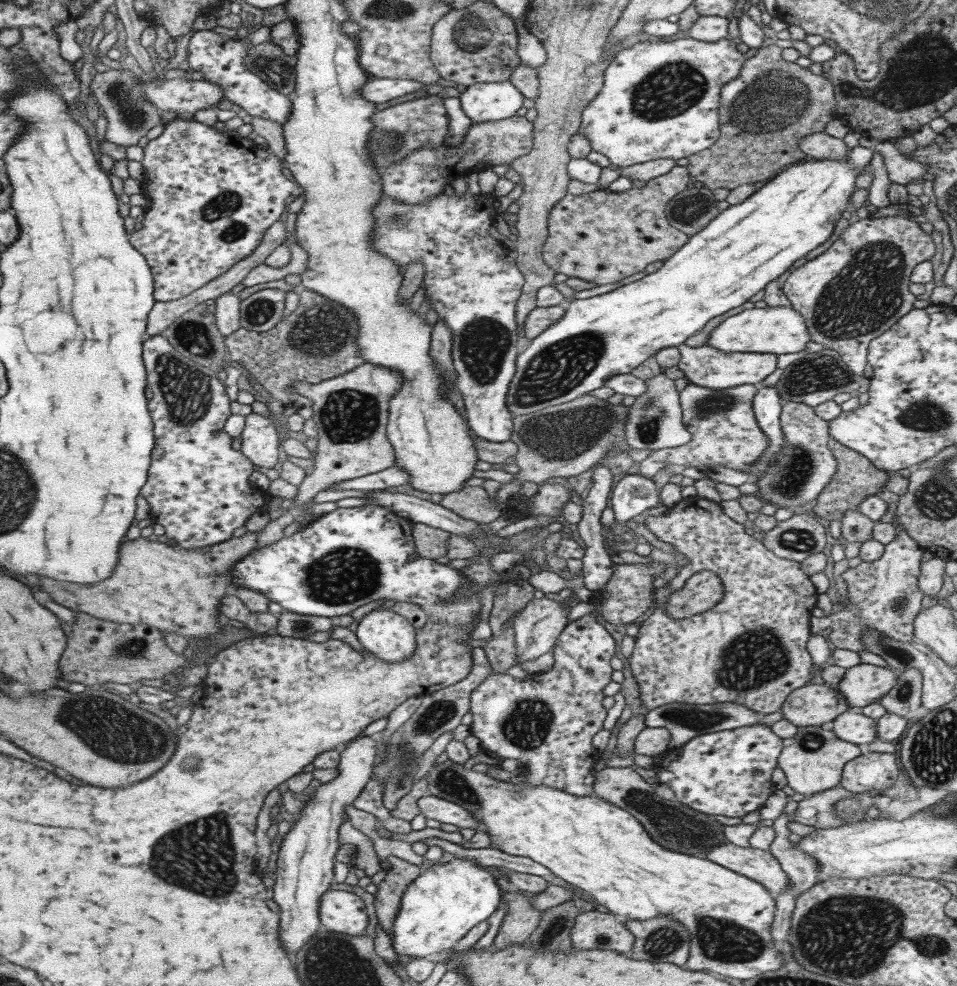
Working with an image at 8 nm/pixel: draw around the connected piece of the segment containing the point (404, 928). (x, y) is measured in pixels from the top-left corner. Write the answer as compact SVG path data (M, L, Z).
M449 856L446 863L436 862L406 887L400 912L394 920L393 950L400 955L410 955L412 959L438 959L472 927L490 918L500 902L500 887L492 870L472 859Z

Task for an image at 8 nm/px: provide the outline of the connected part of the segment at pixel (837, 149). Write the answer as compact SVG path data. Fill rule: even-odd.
M825 132L807 135L801 139L799 148L801 153L814 160L846 160L851 152L844 140L830 137Z

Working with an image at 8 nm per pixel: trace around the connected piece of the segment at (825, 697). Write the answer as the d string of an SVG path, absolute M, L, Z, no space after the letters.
M812 684L788 694L781 712L798 727L822 725L850 710L844 696L825 684Z

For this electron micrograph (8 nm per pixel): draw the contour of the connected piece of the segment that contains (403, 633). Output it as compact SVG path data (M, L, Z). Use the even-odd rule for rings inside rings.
M377 607L360 620L356 637L370 653L382 661L394 663L408 659L414 653L415 630L404 616L392 608Z

